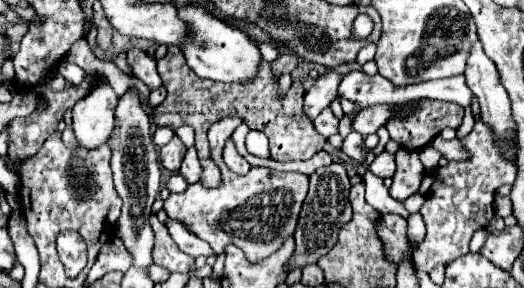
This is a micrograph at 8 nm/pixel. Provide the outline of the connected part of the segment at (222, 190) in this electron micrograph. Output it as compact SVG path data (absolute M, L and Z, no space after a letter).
M227 116L208 130L212 160L222 172L220 186L206 188L196 182L180 194L170 194L164 202L164 212L208 242L216 254L222 254L228 244L234 244L246 254L248 262L260 262L274 254L282 242L294 234L298 214L308 192L308 176L298 172L276 172L270 168L252 168L246 176L234 174L222 160L222 148L241 123L237 116Z

